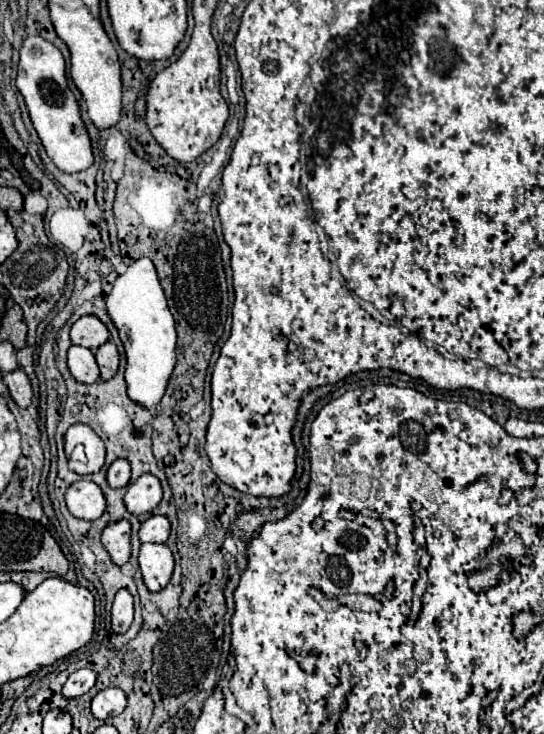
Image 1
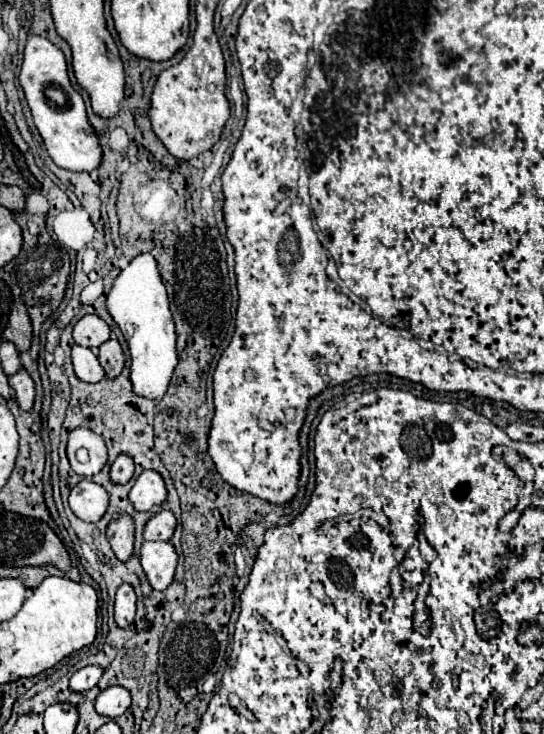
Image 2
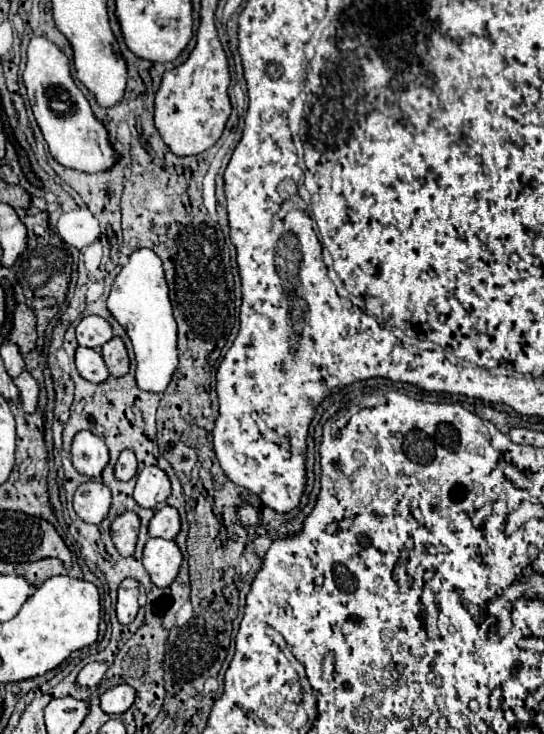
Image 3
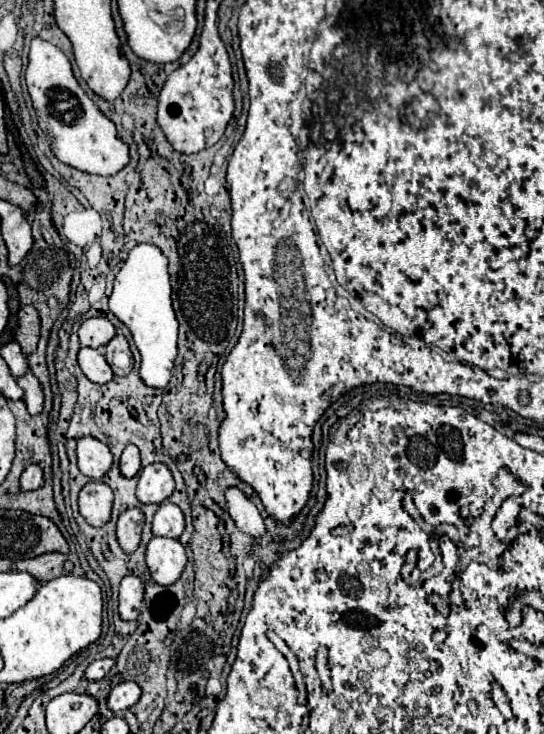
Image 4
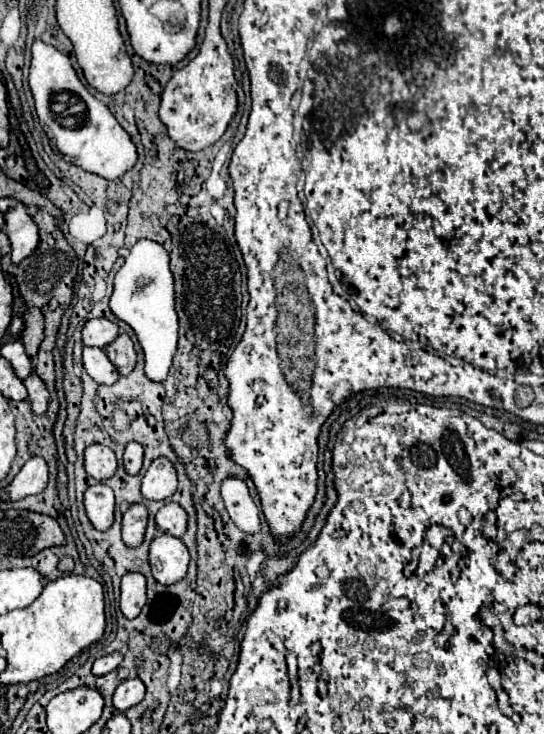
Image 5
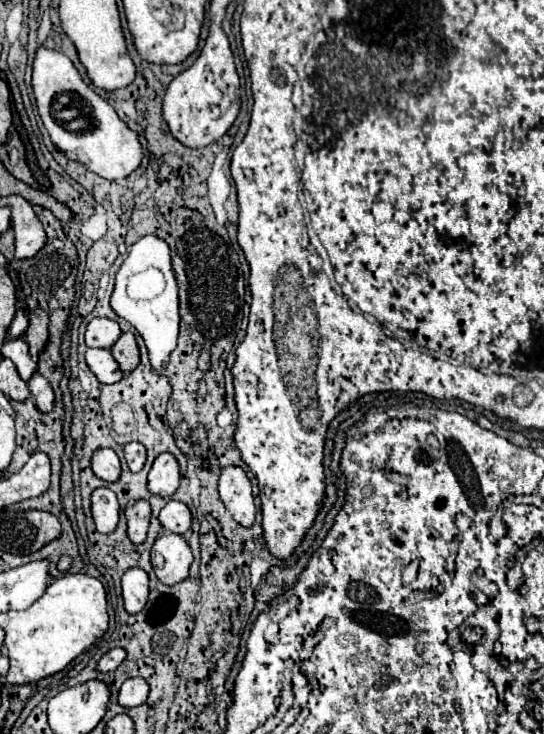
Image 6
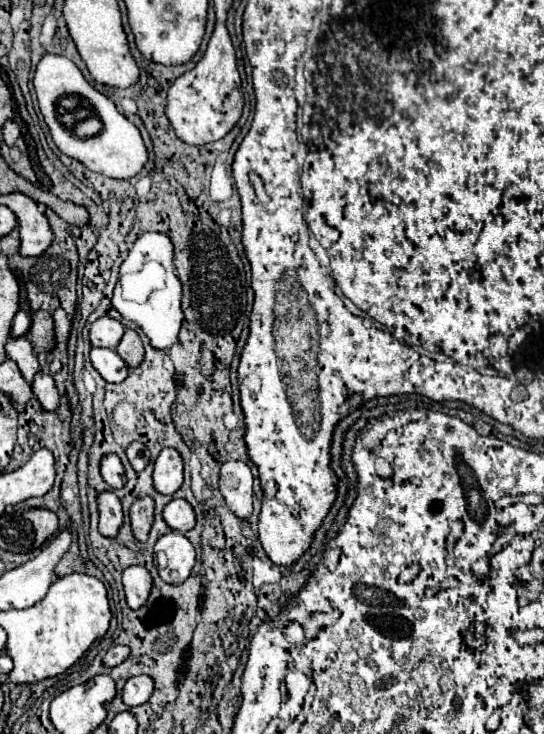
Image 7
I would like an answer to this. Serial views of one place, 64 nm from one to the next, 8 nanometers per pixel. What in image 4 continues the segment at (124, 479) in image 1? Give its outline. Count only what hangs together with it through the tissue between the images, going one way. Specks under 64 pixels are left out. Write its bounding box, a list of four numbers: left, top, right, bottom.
[120,444,140,478]

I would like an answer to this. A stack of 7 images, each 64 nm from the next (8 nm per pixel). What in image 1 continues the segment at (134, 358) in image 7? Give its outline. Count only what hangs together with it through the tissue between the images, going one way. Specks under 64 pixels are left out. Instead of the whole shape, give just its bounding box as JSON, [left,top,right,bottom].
[96,342,120,380]

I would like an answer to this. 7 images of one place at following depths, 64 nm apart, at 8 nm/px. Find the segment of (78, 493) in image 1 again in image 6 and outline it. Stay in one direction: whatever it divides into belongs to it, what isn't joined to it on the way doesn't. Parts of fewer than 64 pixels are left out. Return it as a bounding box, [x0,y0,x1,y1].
[92,488,120,534]

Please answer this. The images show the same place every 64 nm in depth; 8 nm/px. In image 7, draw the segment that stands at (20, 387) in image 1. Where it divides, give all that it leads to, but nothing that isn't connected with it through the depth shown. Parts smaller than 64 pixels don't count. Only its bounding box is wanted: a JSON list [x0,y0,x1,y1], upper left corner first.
[32,372,60,410]

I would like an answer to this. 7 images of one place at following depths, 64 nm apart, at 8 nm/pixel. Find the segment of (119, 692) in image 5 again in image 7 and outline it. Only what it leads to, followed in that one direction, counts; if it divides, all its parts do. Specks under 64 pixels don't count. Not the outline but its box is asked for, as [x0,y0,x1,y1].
[122,674,154,706]

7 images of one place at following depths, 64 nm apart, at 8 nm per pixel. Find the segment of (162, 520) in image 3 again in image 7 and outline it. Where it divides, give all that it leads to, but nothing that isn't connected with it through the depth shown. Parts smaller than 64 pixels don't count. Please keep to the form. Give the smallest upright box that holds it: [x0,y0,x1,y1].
[164,498,196,532]

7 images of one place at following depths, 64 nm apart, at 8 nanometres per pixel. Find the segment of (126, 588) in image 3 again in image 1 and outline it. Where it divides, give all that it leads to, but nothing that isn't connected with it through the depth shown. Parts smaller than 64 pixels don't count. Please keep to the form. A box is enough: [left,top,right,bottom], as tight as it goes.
[112,588,134,634]

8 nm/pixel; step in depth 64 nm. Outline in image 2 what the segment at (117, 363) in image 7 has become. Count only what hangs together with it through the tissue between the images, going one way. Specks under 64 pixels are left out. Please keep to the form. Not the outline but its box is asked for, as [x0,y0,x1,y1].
[72,346,106,382]

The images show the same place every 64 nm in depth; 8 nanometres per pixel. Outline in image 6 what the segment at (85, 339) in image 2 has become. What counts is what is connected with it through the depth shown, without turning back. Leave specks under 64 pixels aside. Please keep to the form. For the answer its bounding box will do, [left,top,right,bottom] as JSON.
[86,318,122,348]

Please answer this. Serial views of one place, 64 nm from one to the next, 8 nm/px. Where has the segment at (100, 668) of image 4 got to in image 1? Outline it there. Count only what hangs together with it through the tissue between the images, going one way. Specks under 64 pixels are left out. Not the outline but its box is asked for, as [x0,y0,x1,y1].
[62,668,98,698]

